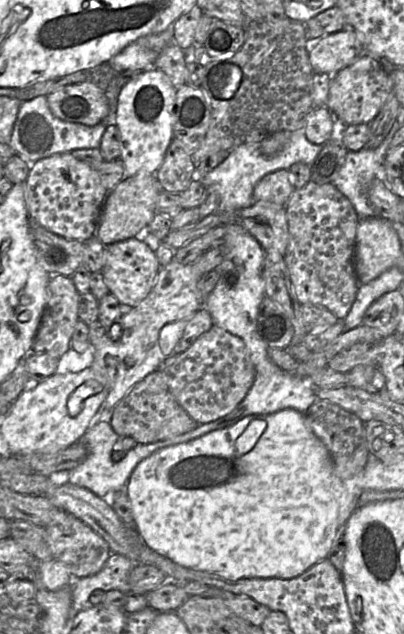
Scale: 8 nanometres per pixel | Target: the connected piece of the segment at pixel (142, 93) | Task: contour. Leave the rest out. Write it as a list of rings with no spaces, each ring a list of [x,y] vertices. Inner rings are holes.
[[[155,67],[144,70],[138,77],[127,82],[117,98],[115,123],[122,146],[120,161],[125,169],[125,178],[137,174],[155,174],[163,163],[165,153],[173,139],[177,89],[171,85],[166,75]]]

